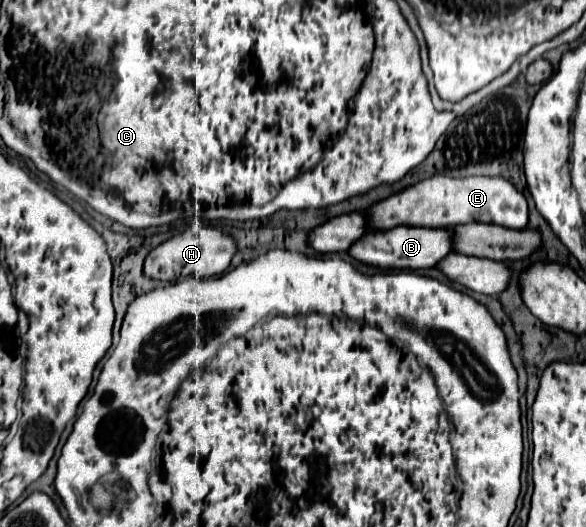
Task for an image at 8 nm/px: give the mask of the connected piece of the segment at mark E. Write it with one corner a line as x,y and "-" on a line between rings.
434,175
404,191
382,199
368,211
370,229
392,229
398,225
412,227
456,227
466,223
496,223
508,229
526,229
528,225
528,201
526,197
504,177
464,177
452,179

